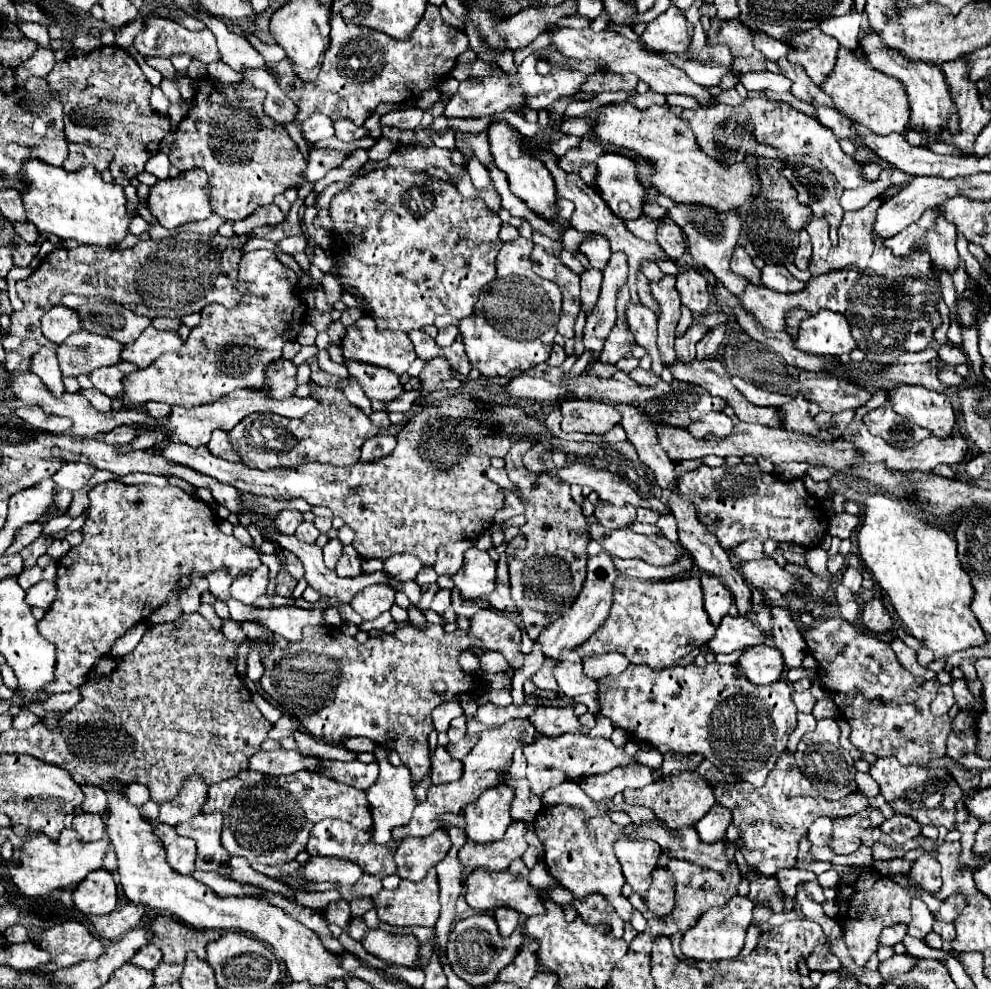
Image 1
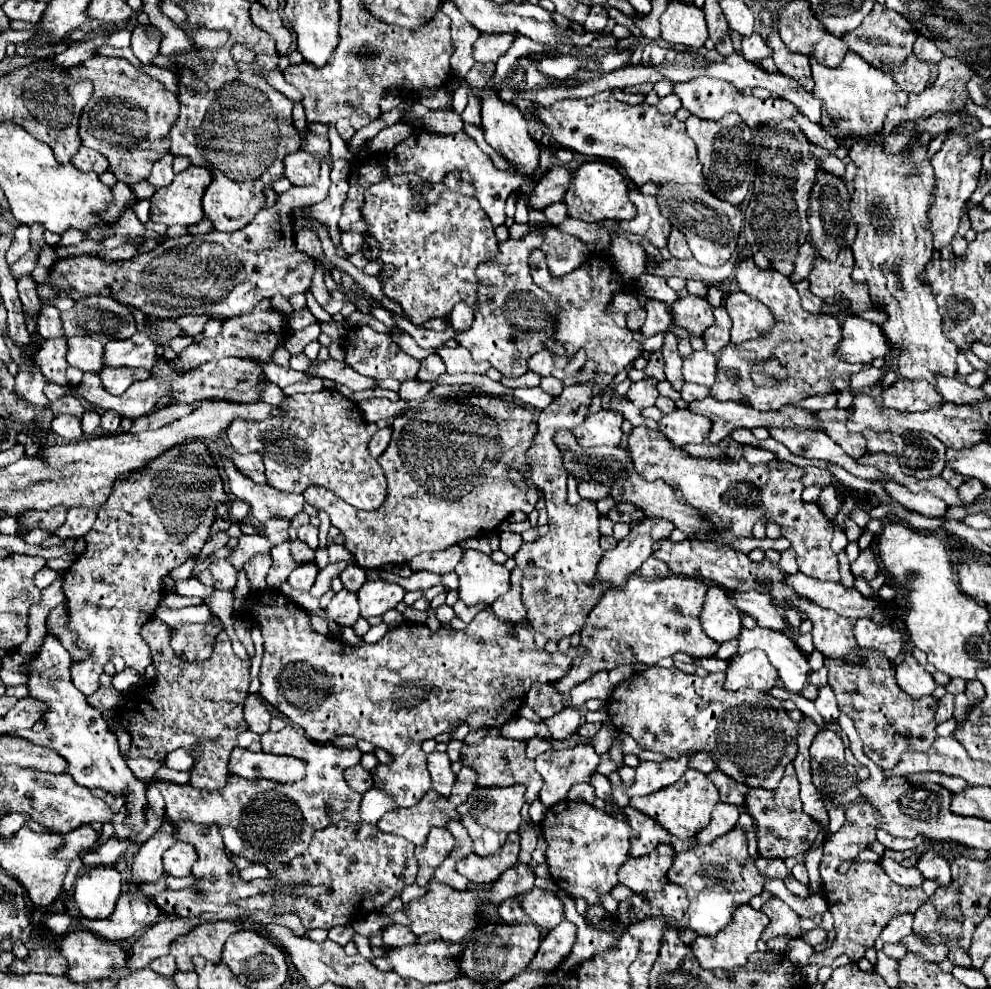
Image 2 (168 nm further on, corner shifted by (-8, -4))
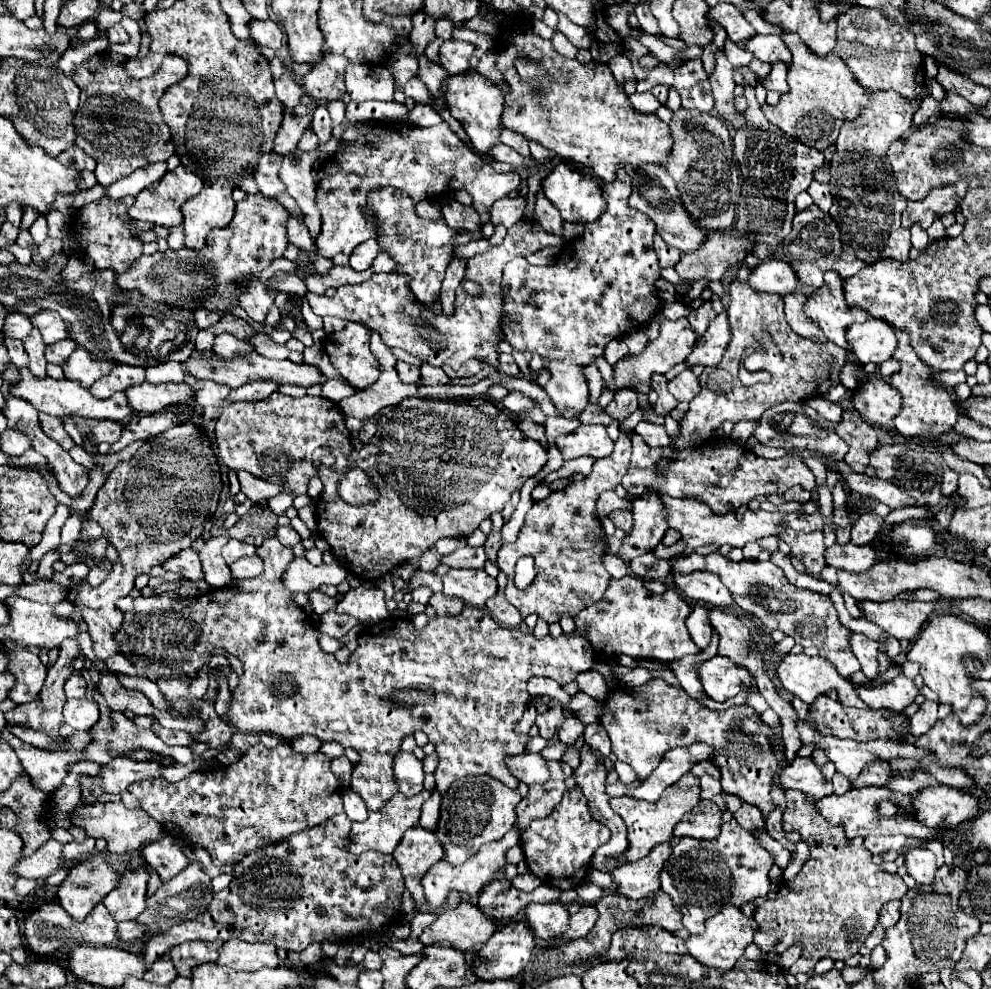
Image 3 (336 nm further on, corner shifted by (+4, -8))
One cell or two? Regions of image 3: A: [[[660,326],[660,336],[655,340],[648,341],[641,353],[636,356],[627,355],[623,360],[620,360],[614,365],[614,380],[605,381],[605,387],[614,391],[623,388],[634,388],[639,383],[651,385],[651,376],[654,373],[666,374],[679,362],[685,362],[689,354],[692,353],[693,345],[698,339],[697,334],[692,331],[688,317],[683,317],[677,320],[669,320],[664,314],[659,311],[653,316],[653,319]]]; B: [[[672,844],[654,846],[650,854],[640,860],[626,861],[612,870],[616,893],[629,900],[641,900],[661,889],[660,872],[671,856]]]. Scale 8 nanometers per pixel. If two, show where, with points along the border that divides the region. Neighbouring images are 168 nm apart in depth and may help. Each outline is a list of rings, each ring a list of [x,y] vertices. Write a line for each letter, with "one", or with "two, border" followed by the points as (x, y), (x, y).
A: one
B: one

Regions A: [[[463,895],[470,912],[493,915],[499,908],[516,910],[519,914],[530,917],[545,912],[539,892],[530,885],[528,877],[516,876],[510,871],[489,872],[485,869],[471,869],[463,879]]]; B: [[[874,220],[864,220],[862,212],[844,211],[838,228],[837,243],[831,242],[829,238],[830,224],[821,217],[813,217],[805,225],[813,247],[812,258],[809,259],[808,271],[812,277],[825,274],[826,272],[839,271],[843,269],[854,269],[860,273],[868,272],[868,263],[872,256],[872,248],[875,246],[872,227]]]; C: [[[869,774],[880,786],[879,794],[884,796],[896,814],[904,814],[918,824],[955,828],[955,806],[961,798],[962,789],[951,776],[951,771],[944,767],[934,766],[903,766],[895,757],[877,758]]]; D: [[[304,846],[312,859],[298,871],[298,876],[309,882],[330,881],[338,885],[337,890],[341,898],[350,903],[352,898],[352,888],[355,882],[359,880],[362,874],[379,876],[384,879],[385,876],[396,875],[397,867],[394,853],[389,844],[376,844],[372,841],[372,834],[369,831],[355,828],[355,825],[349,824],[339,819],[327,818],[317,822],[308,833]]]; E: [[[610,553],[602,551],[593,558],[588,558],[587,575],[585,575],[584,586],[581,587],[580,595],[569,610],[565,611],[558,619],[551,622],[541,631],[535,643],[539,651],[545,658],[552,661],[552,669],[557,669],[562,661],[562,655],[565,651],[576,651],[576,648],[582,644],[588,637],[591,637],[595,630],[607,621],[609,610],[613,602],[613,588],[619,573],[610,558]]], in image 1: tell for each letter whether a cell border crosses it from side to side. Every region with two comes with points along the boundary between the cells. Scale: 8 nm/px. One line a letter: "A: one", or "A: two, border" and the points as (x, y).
A: one
B: one
C: one
D: two, border (312, 857), (314, 855), (337, 856), (354, 861), (365, 872)
E: one

